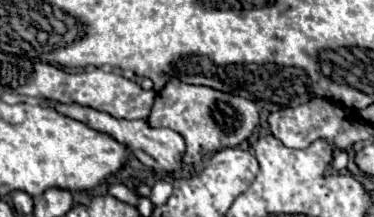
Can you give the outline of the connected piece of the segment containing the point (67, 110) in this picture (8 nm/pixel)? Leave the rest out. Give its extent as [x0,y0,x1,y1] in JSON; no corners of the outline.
[56,104,184,172]

